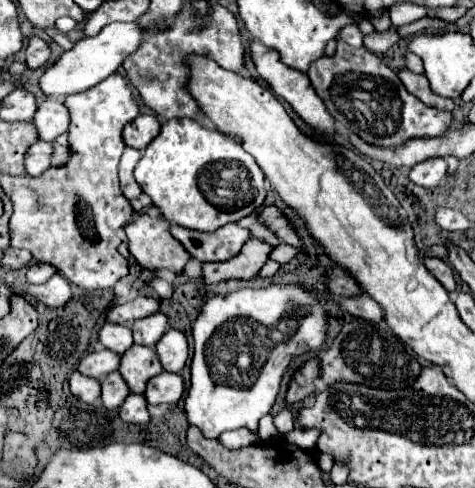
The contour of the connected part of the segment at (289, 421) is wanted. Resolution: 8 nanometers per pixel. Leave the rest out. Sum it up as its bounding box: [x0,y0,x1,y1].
[273,408,295,432]

